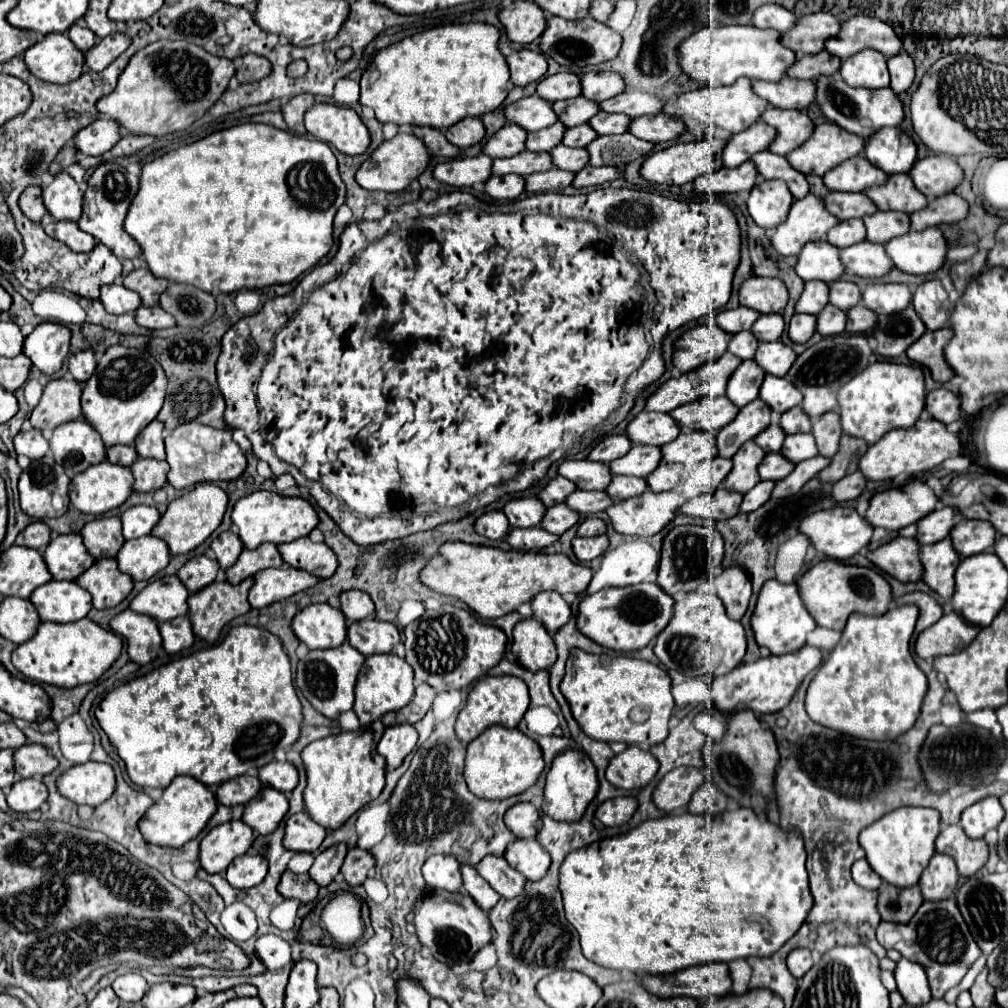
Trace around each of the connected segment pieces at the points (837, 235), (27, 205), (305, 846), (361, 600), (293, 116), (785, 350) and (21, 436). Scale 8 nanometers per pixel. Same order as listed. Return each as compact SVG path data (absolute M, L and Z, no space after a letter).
M857 218L839 222L827 234L827 242L837 246L837 248L847 248L847 246L851 246L855 242L861 242L861 240L865 240L865 226Z
M27 186L19 196L19 208L27 218L39 222L41 216L47 214L45 206L41 204L41 186Z
M307 812L289 816L285 824L285 848L293 852L315 852L325 840L325 828L319 826Z
M349 590L341 594L341 610L349 622L363 620L375 612L375 604L367 592Z
M299 94L281 106L281 114L283 114L283 120L289 126L289 130L293 130L297 134L307 134L307 130L303 126L303 114L313 102L315 100L311 94Z
M761 342L753 360L773 376L785 376L797 354L783 342Z
M33 428L29 432L19 432L15 436L15 450L17 454L29 456L31 460L39 460L49 452L49 442L41 432Z

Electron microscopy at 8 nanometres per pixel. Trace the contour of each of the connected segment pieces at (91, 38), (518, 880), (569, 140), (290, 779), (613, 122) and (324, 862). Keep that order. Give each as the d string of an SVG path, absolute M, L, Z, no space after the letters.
M73 24L69 30L67 30L67 36L71 38L71 42L81 50L81 52L87 52L93 44L95 44L95 34L89 30L89 28L83 28L79 24Z
M485 856L477 866L477 872L491 884L495 892L499 892L505 899L519 896L525 888L525 876L511 868L505 858L501 856Z
M581 124L581 126L567 128L567 130L565 130L565 136L563 136L563 140L561 140L561 144L583 148L585 144L589 144L589 142L595 140L595 138L597 138L597 134L595 134L587 124Z
M269 762L263 768L259 768L259 778L265 786L277 788L279 792L291 794L295 786L299 784L299 770L291 762Z
M597 112L587 124L589 124L597 134L623 134L623 132L627 132L629 116Z
M335 844L331 848L327 848L325 852L315 856L315 862L309 870L309 876L313 882L317 882L321 888L327 888L333 878L339 874L341 864L345 860L347 854L347 846L345 844Z

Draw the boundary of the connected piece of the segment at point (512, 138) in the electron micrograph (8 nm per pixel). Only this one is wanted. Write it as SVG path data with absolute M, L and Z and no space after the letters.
M505 124L501 130L497 130L483 146L483 154L489 158L507 158L515 156L517 152L525 150L525 136L527 132L521 130L515 124Z

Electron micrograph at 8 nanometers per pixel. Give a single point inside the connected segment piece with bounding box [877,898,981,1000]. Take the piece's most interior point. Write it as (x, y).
(937, 938)

